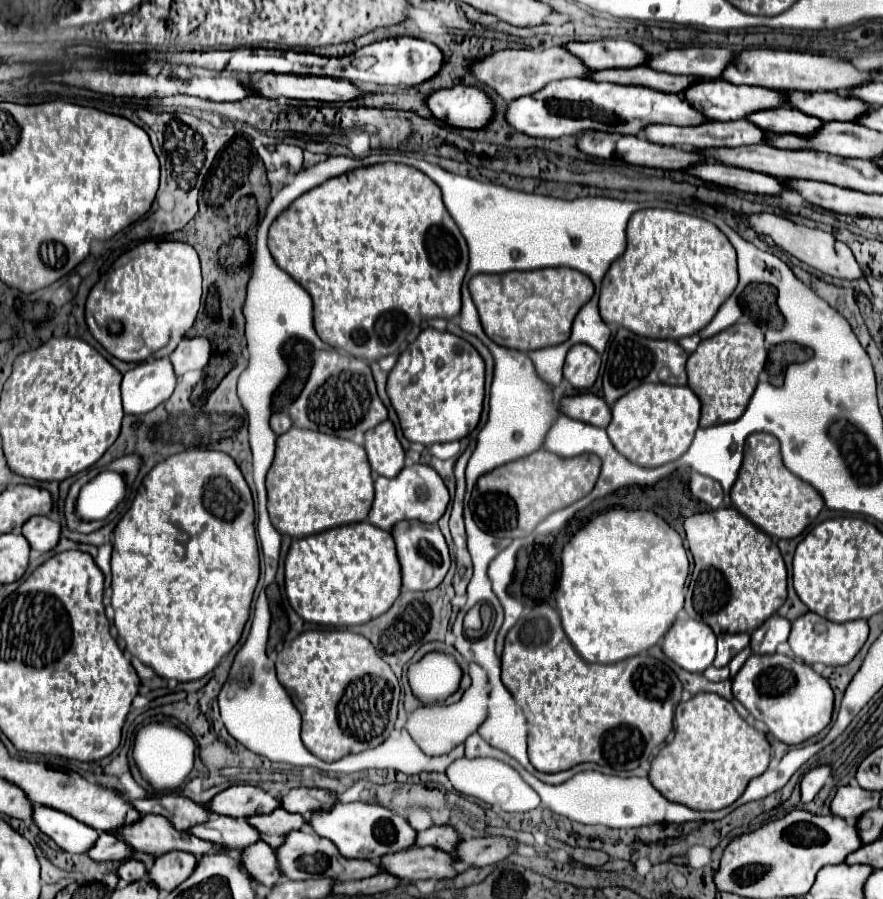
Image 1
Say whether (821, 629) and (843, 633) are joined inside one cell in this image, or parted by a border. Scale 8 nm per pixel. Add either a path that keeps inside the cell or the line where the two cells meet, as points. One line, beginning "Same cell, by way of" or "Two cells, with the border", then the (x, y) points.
Same cell, by way of (829, 624)

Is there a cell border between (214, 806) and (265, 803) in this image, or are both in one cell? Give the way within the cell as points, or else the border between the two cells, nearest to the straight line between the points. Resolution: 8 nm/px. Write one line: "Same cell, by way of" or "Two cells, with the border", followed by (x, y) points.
Same cell, by way of (236, 807)

